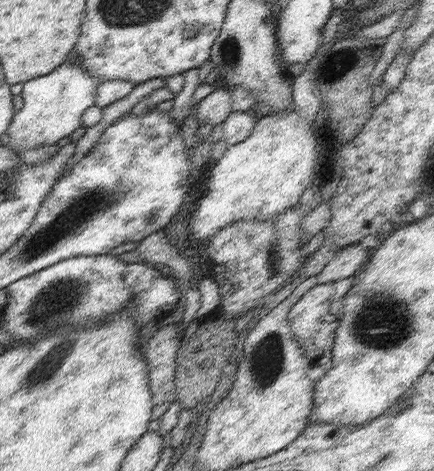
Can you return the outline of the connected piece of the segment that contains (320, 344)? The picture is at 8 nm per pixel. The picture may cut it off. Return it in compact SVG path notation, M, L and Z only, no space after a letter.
M334 282L317 284L303 294L297 304L290 310L287 320L290 322L296 341L305 349L306 356L313 360L315 366L328 366L335 347L338 316L330 313L332 297L335 293Z

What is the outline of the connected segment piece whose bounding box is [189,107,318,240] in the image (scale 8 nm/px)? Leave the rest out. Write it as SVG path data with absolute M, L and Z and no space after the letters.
M292 107L282 113L267 114L258 118L252 132L246 140L229 146L224 155L211 169L208 192L198 200L198 208L190 220L189 235L192 239L210 239L221 228L235 220L256 219L270 220L282 214L287 208L299 204L300 196L312 182L314 165L317 163L318 138L314 136L314 128L300 113Z

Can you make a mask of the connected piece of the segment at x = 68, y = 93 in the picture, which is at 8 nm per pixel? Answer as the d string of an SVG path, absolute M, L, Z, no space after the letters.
M66 60L46 76L34 77L24 83L21 96L24 106L14 113L7 128L9 145L16 151L20 148L56 144L70 136L82 125L82 114L96 104L98 78L90 76L79 61Z

